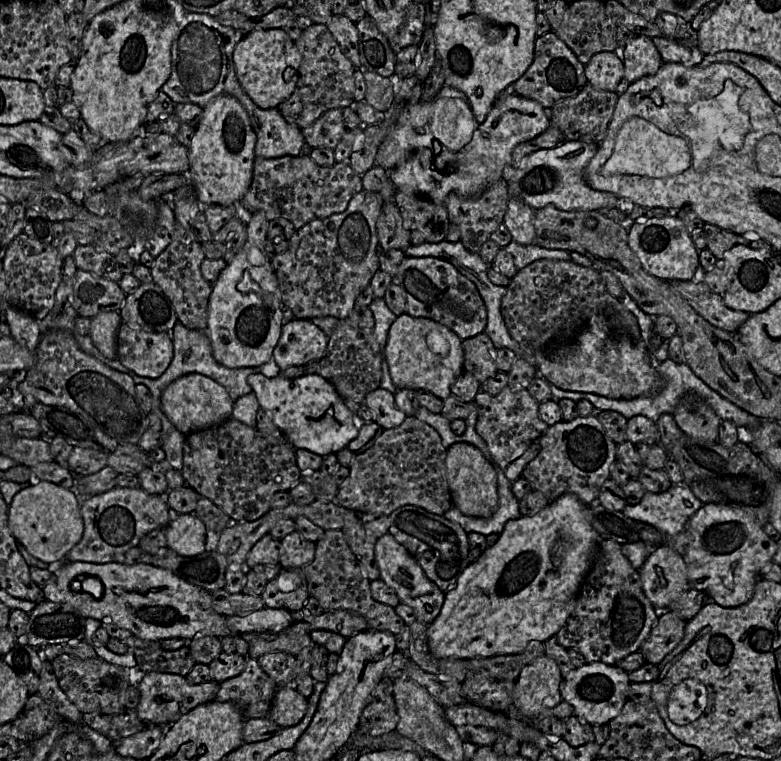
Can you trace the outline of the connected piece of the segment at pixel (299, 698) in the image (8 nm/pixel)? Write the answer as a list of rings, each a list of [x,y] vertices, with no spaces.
[[[278,687],[273,698],[268,718],[287,728],[302,721],[308,709],[308,700],[293,687]]]

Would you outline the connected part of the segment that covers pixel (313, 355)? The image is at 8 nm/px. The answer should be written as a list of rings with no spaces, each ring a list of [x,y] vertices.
[[[295,318],[283,324],[272,360],[280,370],[317,362],[324,357],[329,338],[311,321]]]

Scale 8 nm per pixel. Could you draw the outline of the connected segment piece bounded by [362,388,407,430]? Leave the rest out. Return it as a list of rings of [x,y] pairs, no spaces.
[[[382,388],[370,392],[362,405],[371,410],[373,422],[383,430],[396,428],[407,418],[407,415],[396,406],[394,393]]]

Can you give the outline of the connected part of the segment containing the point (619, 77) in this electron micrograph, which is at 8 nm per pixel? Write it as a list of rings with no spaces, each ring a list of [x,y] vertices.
[[[602,51],[594,54],[585,64],[585,76],[589,85],[603,91],[614,92],[624,78],[622,54]]]

